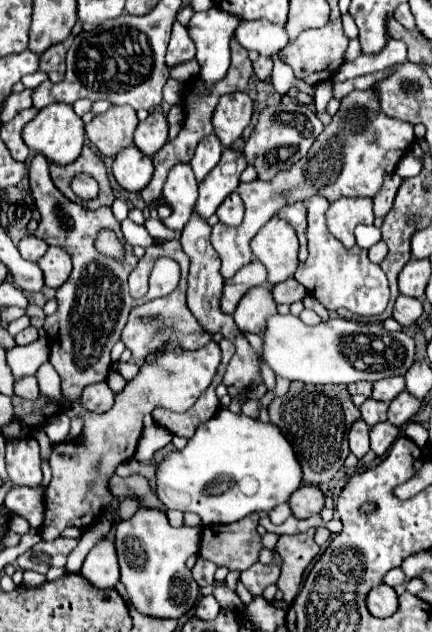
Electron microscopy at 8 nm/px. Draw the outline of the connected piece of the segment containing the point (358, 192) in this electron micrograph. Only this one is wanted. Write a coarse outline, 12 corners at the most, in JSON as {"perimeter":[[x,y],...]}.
{"perimeter":[[376,89],[352,91],[306,157],[272,183],[238,185],[238,227],[212,227],[230,279],[252,237],[312,195],[374,197],[414,125]]}

